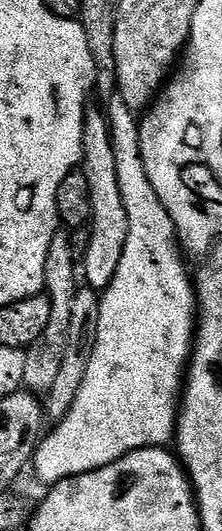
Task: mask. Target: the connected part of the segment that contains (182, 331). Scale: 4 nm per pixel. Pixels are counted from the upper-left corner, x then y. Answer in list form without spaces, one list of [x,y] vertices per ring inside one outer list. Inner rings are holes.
[[[120,94],[108,97],[107,117],[110,128],[110,138],[113,140],[115,152],[115,164],[118,167],[119,192],[122,195],[123,205],[126,207],[127,220],[129,221],[129,232],[125,244],[121,262],[117,266],[117,272],[102,293],[100,314],[99,314],[99,330],[97,334],[97,342],[95,350],[83,383],[79,387],[78,397],[75,398],[74,404],[70,408],[70,412],[56,421],[53,433],[46,435],[41,443],[37,445],[37,451],[33,453],[31,461],[31,472],[34,472],[39,479],[45,483],[45,486],[57,484],[60,480],[66,480],[72,476],[79,474],[87,474],[91,470],[99,470],[103,466],[107,466],[111,462],[115,462],[119,458],[123,458],[127,454],[131,454],[140,448],[150,446],[165,446],[174,439],[177,430],[177,418],[179,415],[179,393],[182,391],[185,373],[188,367],[189,357],[192,355],[192,343],[195,339],[195,331],[197,325],[197,307],[196,307],[196,289],[192,275],[188,274],[186,259],[184,258],[180,241],[176,238],[176,228],[171,216],[163,206],[163,202],[159,200],[159,194],[155,194],[155,186],[151,186],[151,178],[147,178],[147,166],[143,166],[143,150],[141,149],[141,125],[139,123],[138,113],[131,110],[131,106],[127,106],[127,102],[123,102]]]

